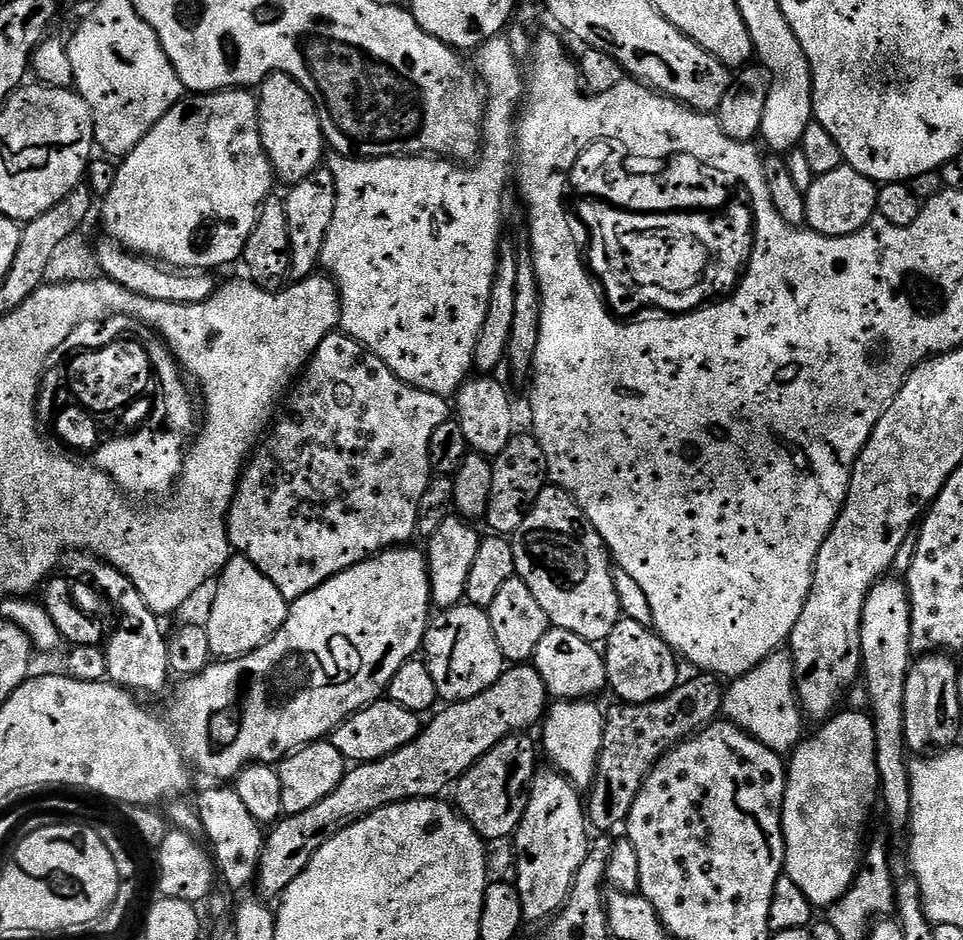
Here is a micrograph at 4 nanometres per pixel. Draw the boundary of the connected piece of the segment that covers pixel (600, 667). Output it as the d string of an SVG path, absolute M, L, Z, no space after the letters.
M549 627L542 642L538 642L534 667L548 687L549 697L557 701L596 698L600 691L608 688L608 671L601 649L589 640L578 638L578 634L570 634L570 630Z

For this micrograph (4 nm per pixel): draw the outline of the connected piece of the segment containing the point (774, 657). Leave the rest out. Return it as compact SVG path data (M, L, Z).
M781 650L767 656L754 670L735 677L724 692L723 715L742 731L766 745L771 752L788 754L802 739L800 716L802 709L796 695L796 676L792 673L792 658Z

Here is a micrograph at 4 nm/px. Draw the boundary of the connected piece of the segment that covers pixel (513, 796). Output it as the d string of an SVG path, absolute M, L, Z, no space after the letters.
M516 733L492 747L454 786L457 811L470 821L486 842L513 837L529 806L529 794L538 771L538 744L527 733Z

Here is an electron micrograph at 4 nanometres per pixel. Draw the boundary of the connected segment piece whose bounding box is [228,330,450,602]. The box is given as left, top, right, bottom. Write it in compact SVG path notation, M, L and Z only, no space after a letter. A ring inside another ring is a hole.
M337 330L328 333L328 337L318 346L298 383L291 389L283 408L284 417L275 421L266 439L255 449L236 486L236 497L232 500L232 509L228 511L228 540L239 555L245 556L250 563L258 566L258 570L266 574L266 578L270 578L274 586L278 586L284 599L291 602L302 598L302 594L314 590L318 585L326 583L332 576L353 568L355 564L378 556L389 548L407 545L411 541L408 539L417 535L418 502L422 502L422 494L426 494L426 486L430 479L430 434L434 434L434 430L438 430L442 422L449 420L450 404L445 397L438 394L430 394L421 388L403 384L390 370L390 366L382 362L382 358L363 348L353 336L345 336L343 331Z

